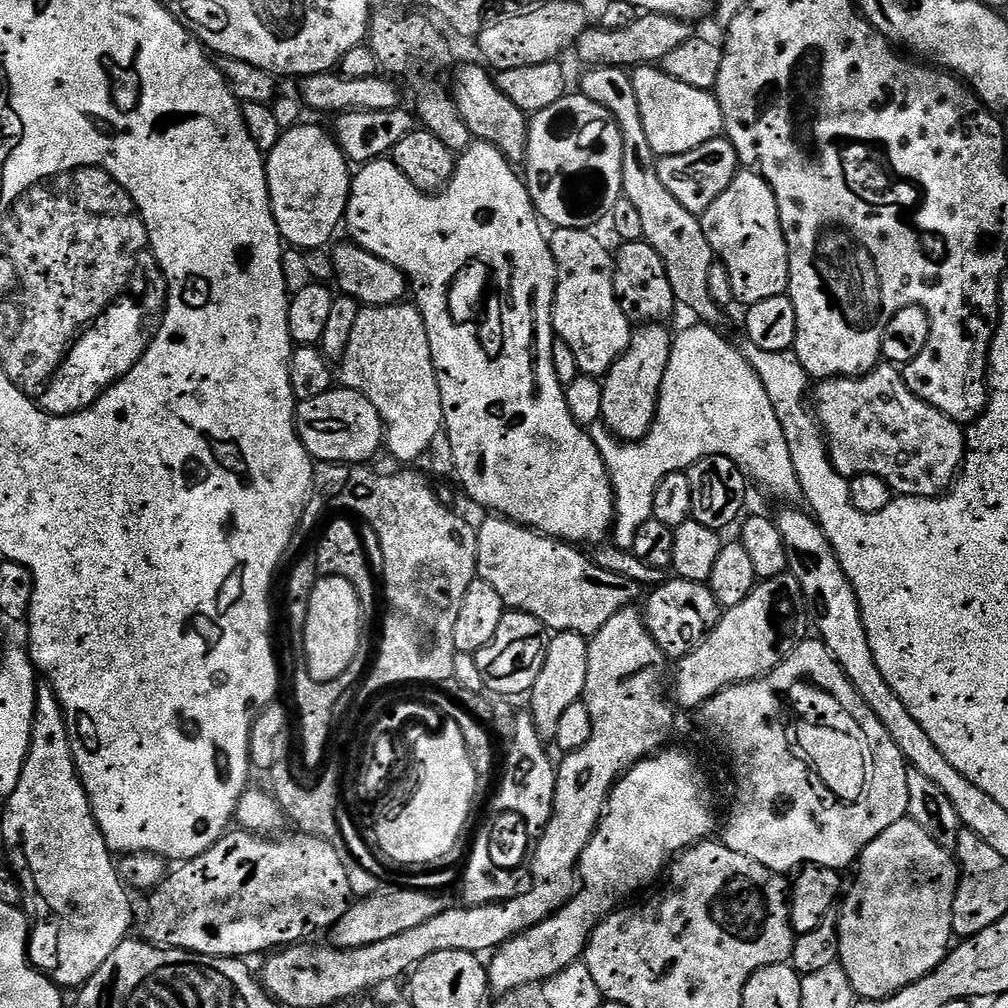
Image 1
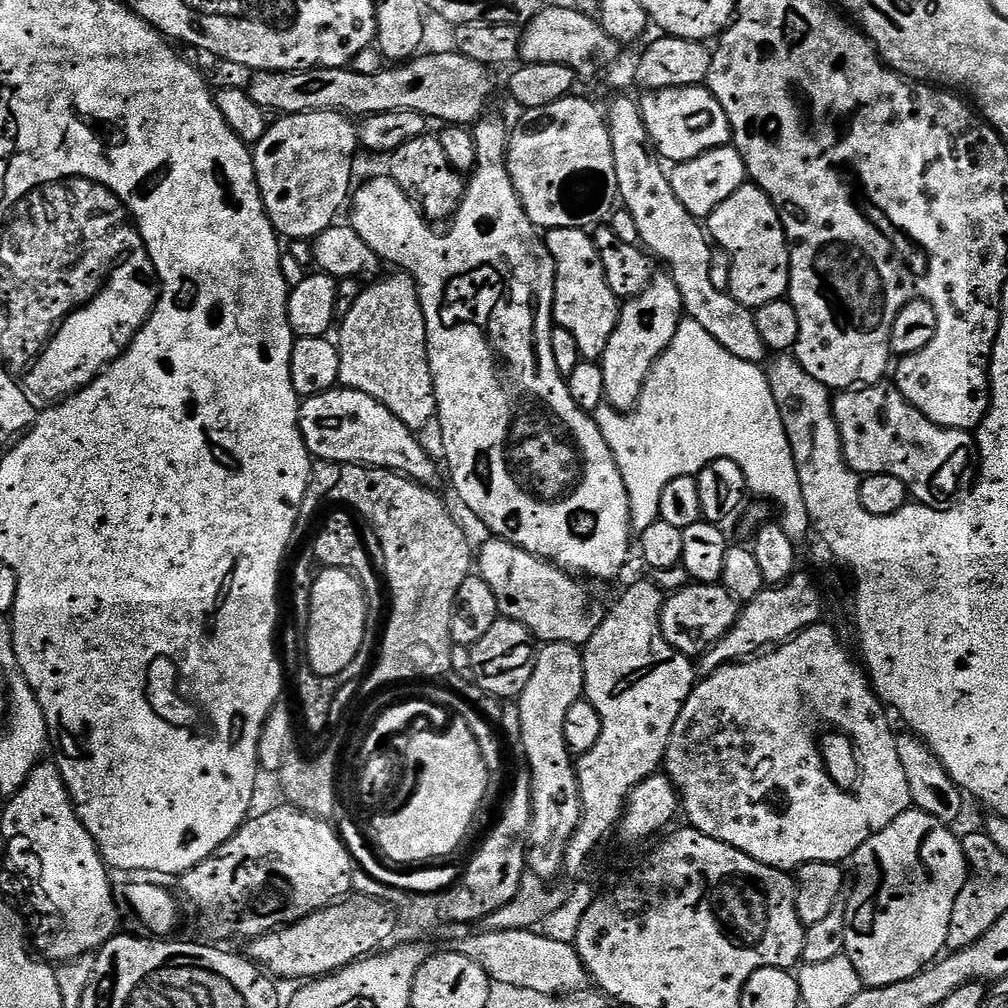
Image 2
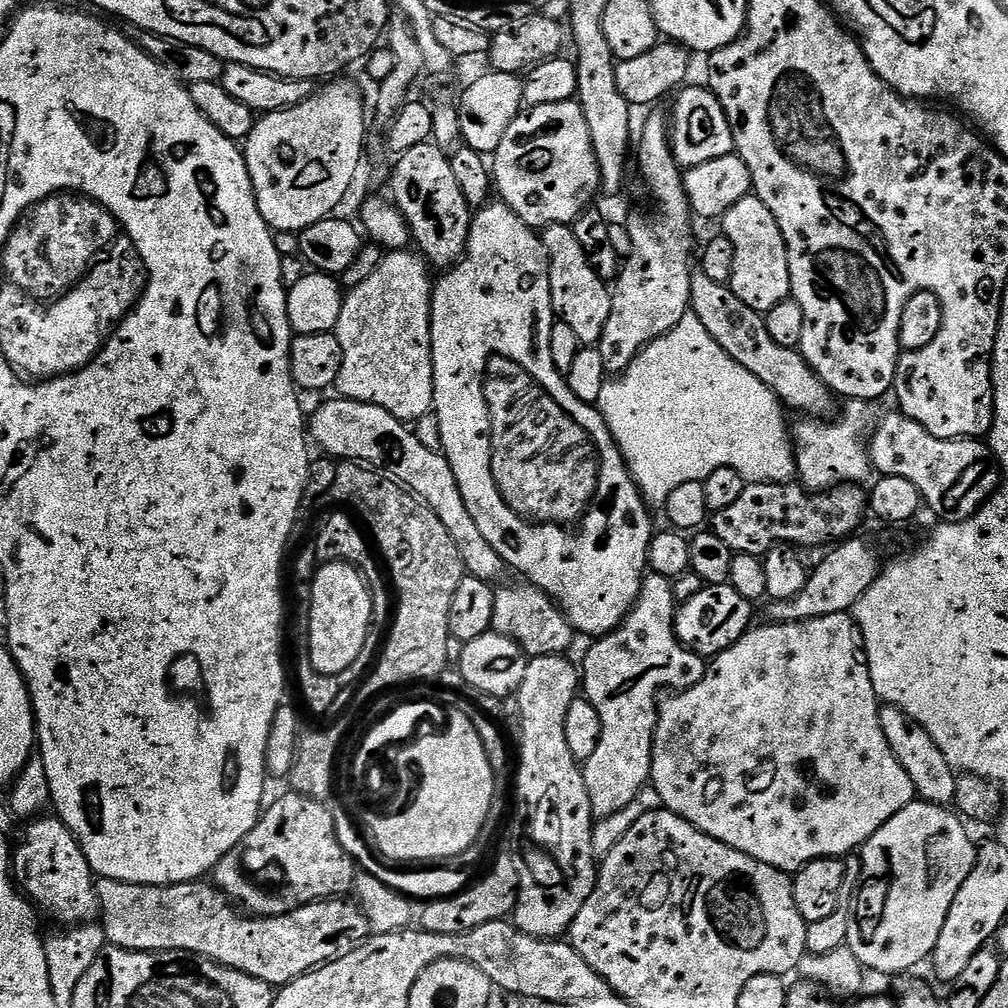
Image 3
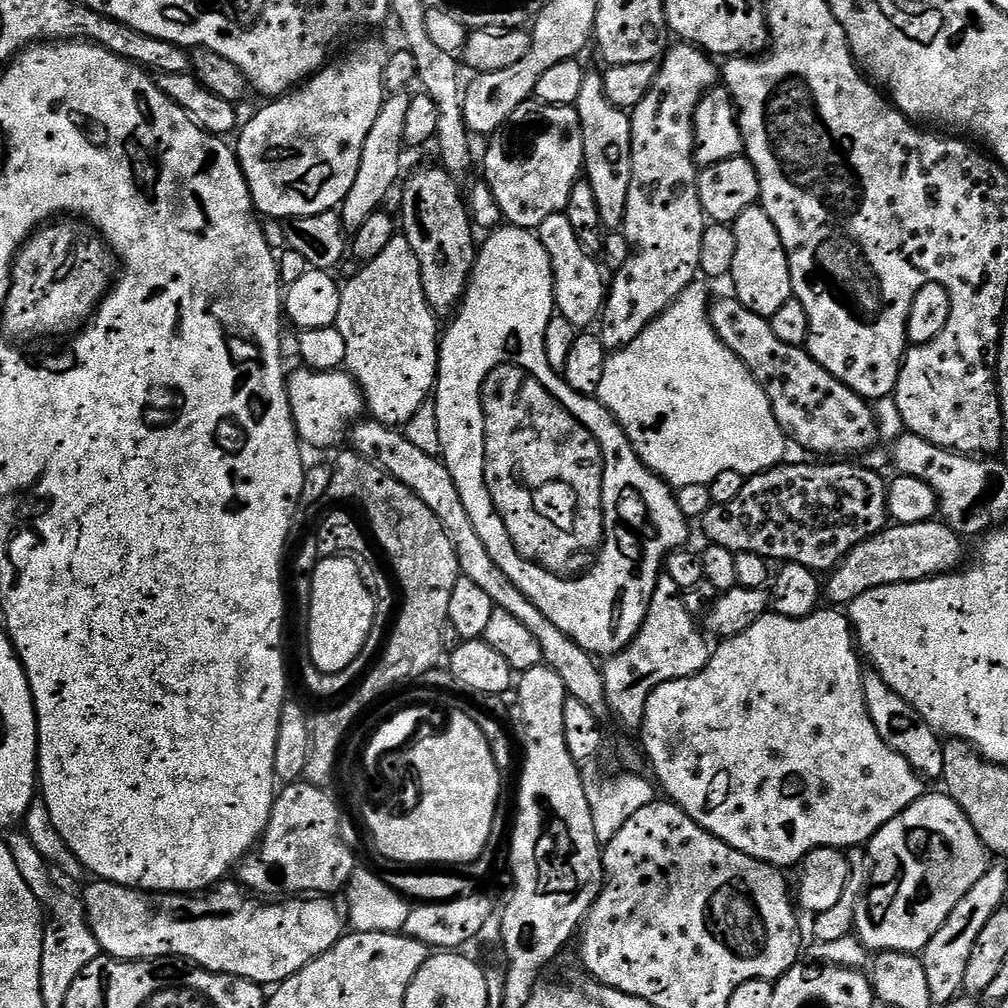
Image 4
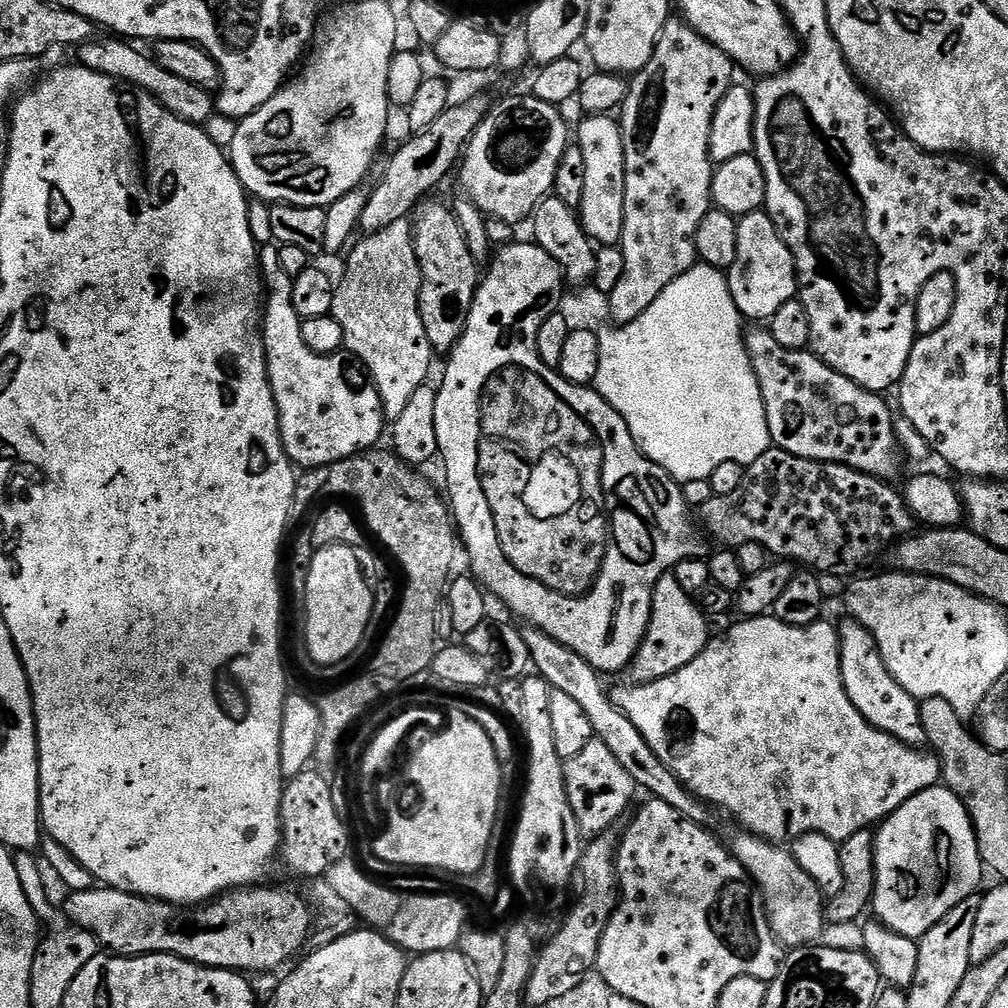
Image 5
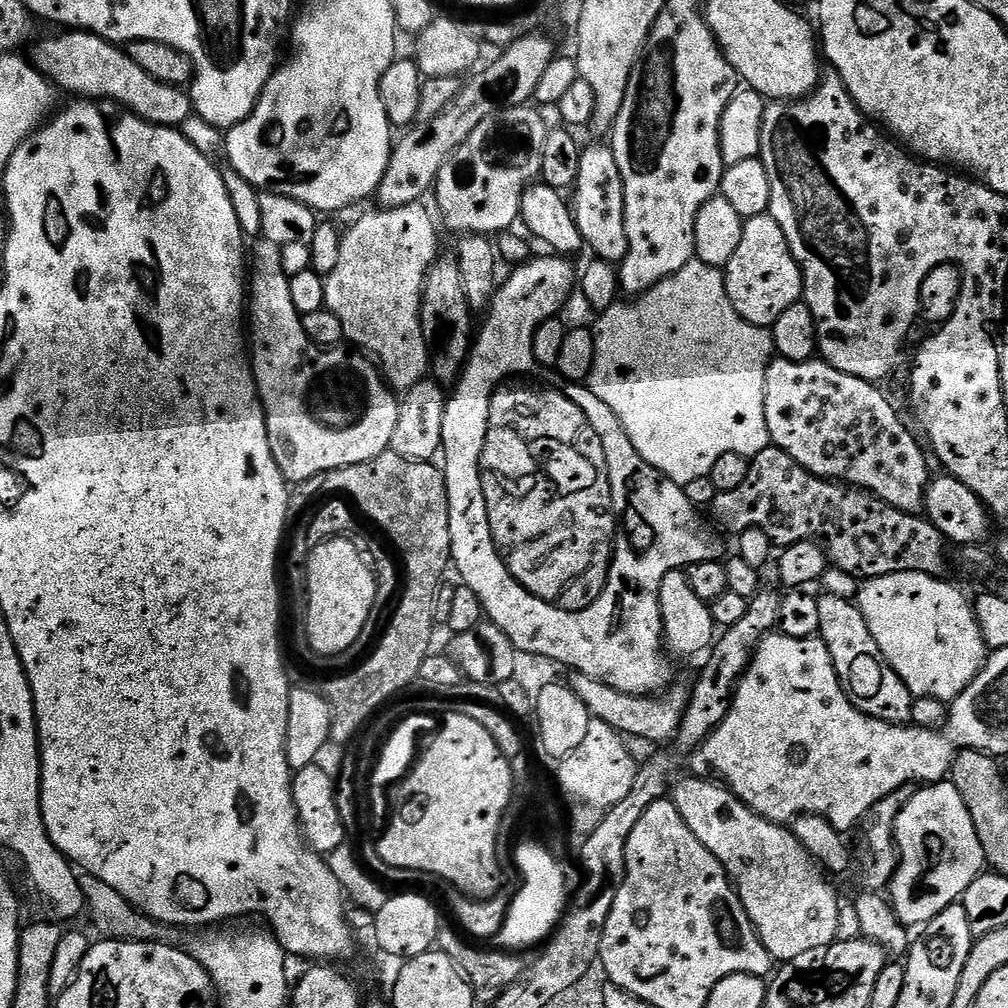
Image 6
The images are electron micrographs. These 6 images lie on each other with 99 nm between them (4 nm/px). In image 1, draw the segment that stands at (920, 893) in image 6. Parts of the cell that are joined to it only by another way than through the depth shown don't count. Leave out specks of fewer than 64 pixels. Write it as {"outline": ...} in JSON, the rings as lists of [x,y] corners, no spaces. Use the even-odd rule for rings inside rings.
{"outline":[[[907,818],[894,822],[894,826],[878,834],[878,838],[874,838],[874,842],[866,846],[856,870],[856,881],[843,897],[840,916],[838,912],[838,963],[850,978],[853,993],[857,997],[884,1000],[898,990],[910,986],[918,978],[930,974],[948,955],[954,940],[954,898],[962,873],[955,855],[949,849],[938,846],[938,842],[934,842],[934,838],[930,838],[930,834],[926,834],[926,830],[918,826],[918,822]]]}

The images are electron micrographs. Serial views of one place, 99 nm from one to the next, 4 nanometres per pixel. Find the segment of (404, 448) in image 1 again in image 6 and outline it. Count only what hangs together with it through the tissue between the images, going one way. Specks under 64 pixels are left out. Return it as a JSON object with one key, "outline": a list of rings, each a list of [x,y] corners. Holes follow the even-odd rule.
{"outline":[[[418,203],[366,213],[349,232],[345,231],[341,235],[338,266],[334,266],[324,282],[324,303],[328,311],[338,318],[338,322],[342,322],[345,337],[349,341],[352,339],[357,349],[375,357],[389,385],[400,394],[425,379],[430,372],[428,347],[420,325],[420,295],[424,293],[426,274],[438,259],[437,221],[434,216],[432,221],[431,214],[424,207],[423,203]]]}

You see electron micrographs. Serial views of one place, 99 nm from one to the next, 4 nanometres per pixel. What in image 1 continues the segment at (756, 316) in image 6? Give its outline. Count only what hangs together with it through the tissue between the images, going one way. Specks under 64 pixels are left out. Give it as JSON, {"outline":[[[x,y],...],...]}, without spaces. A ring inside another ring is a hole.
{"outline":[[[741,170],[734,182],[700,216],[700,225],[710,242],[715,259],[726,266],[732,295],[744,306],[762,298],[782,296],[788,290],[788,243],[782,234],[778,202],[772,187],[755,170]]]}

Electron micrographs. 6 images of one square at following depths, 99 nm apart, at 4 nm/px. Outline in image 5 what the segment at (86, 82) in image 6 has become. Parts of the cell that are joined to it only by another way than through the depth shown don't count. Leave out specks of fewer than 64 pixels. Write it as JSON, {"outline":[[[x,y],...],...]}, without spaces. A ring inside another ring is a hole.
{"outline":[[[97,38],[90,44],[83,45],[79,49],[79,63],[90,71],[100,75],[106,75],[115,80],[119,80],[125,86],[131,86],[139,91],[151,94],[155,103],[161,104],[170,114],[174,114],[178,119],[190,122],[193,126],[207,125],[207,120],[214,116],[214,96],[211,91],[202,86],[194,86],[194,82],[182,82],[182,78],[174,78],[151,55],[139,52],[139,47],[125,42],[120,38],[108,38],[112,40],[102,41]]]}

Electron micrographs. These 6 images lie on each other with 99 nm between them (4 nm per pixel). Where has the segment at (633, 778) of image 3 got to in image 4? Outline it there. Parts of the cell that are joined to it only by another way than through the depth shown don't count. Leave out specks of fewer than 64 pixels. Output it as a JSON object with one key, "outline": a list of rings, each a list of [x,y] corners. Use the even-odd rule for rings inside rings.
{"outline":[[[666,574],[660,575],[656,579],[656,589],[638,634],[622,651],[616,653],[615,656],[607,657],[603,661],[602,671],[609,713],[613,717],[616,715],[626,727],[639,729],[644,722],[644,707],[648,701],[648,696],[659,684],[690,678],[694,674],[702,672],[708,665],[710,644],[708,648],[707,643],[709,644],[709,641],[706,639],[697,617],[686,610],[681,588]]]}

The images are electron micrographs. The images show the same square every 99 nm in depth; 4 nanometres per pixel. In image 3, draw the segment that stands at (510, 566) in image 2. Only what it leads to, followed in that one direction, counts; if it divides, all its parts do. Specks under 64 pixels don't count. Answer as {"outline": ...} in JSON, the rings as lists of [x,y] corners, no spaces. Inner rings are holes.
{"outline":[[[505,583],[495,589],[494,618],[492,619],[491,631],[516,642],[529,658],[558,656],[567,653],[569,651],[567,648],[572,644],[572,636],[574,637],[571,622],[556,607],[555,600],[549,600],[548,596],[534,587],[533,584],[519,583]]]}

